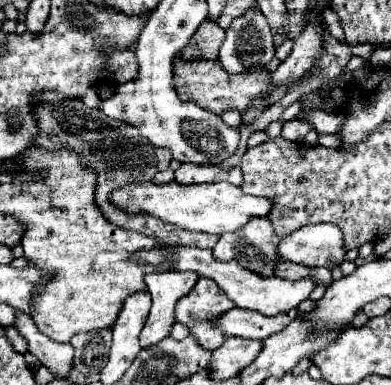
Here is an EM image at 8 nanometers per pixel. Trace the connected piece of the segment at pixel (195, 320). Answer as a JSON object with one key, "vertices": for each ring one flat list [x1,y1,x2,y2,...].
{"vertices":[[198,279,194,289,176,303,176,321,186,325,190,333,206,349,216,349,224,343,222,331,218,331,210,319,222,315,222,311,232,309,234,305,226,299,226,293,210,279]]}

